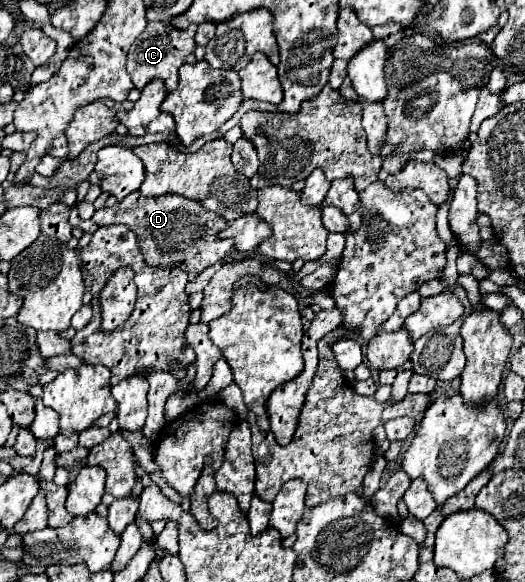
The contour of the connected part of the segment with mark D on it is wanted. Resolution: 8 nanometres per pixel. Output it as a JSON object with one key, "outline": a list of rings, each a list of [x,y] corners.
{"outline":[[[132,192],[122,202],[110,196],[104,208],[96,210],[92,220],[98,226],[110,226],[118,222],[126,224],[138,236],[138,246],[148,266],[154,266],[154,268],[178,266],[184,272],[188,272],[190,280],[194,280],[208,266],[214,266],[216,262],[224,260],[228,250],[232,248],[232,242],[218,238],[218,234],[228,226],[224,218],[220,218],[210,210],[204,210],[200,202],[192,202],[176,194],[146,198],[140,192]]]}

